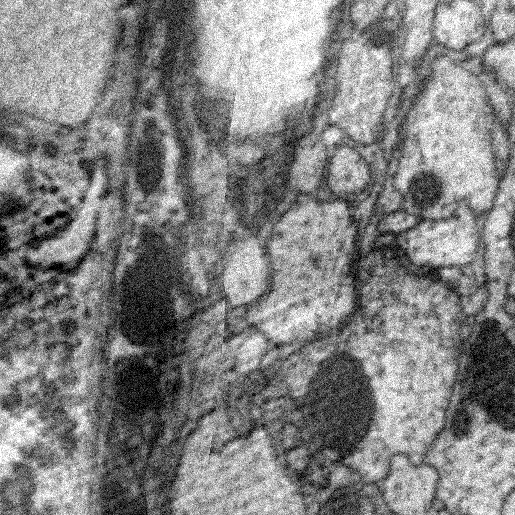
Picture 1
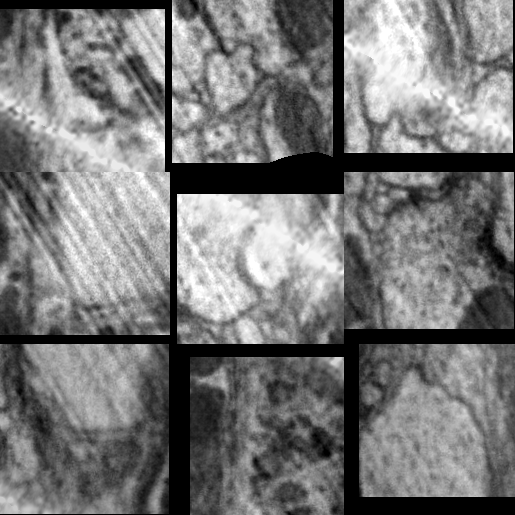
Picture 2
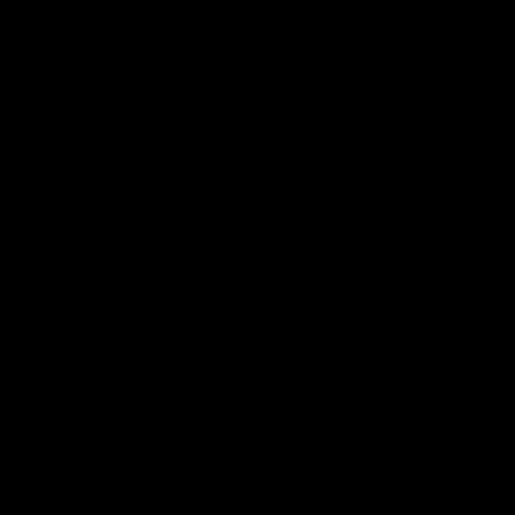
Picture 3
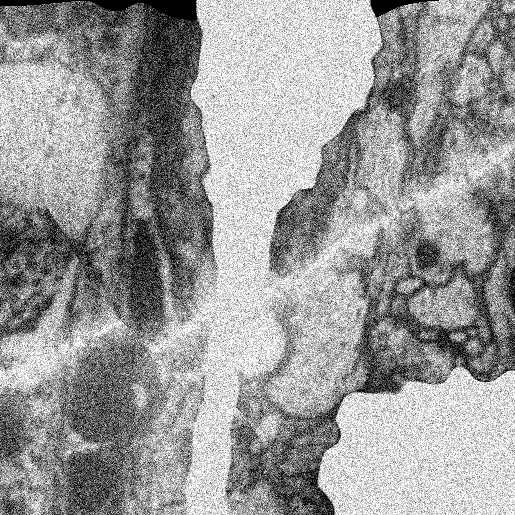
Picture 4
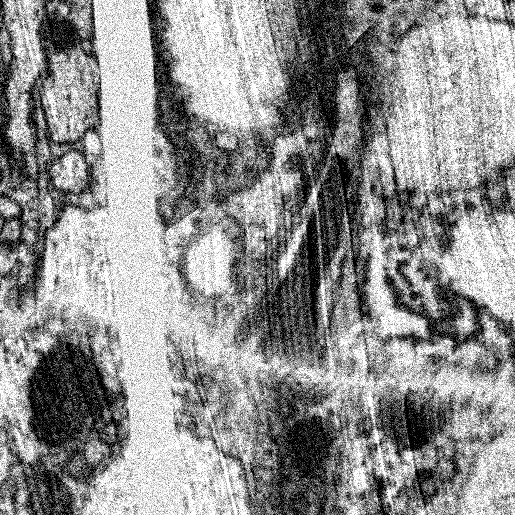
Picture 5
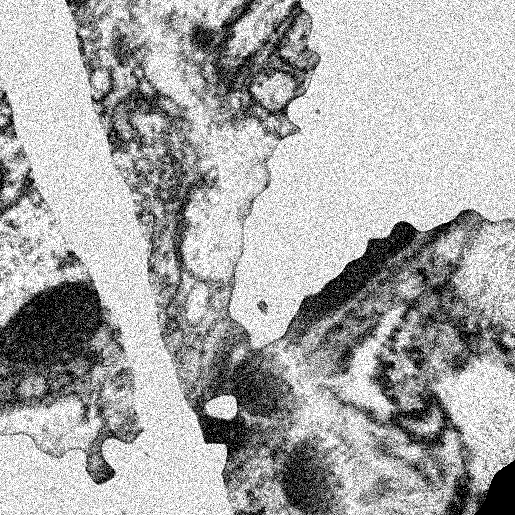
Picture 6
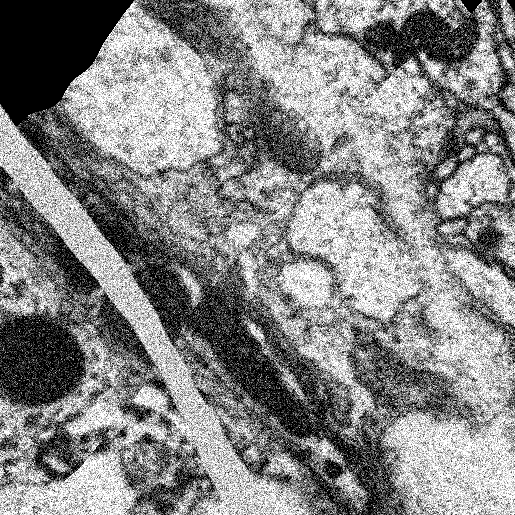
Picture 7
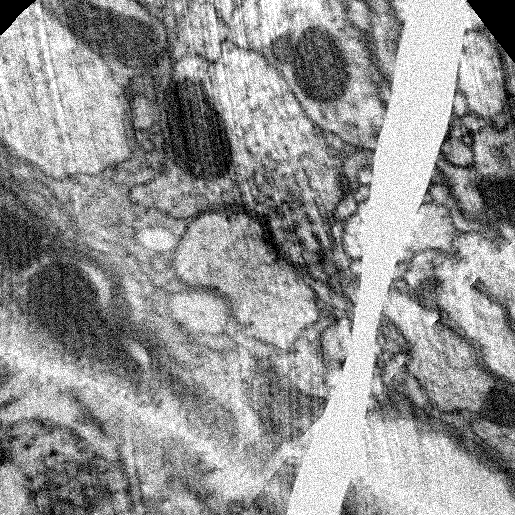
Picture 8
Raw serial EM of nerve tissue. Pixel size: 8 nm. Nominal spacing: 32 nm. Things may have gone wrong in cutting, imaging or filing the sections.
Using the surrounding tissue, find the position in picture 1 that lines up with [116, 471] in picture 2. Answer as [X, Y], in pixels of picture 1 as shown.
[215, 129]

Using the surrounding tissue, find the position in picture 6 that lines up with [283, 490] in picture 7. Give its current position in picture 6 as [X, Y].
[477, 241]

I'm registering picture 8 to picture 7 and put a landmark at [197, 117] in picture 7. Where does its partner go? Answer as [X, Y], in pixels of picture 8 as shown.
[105, 123]

